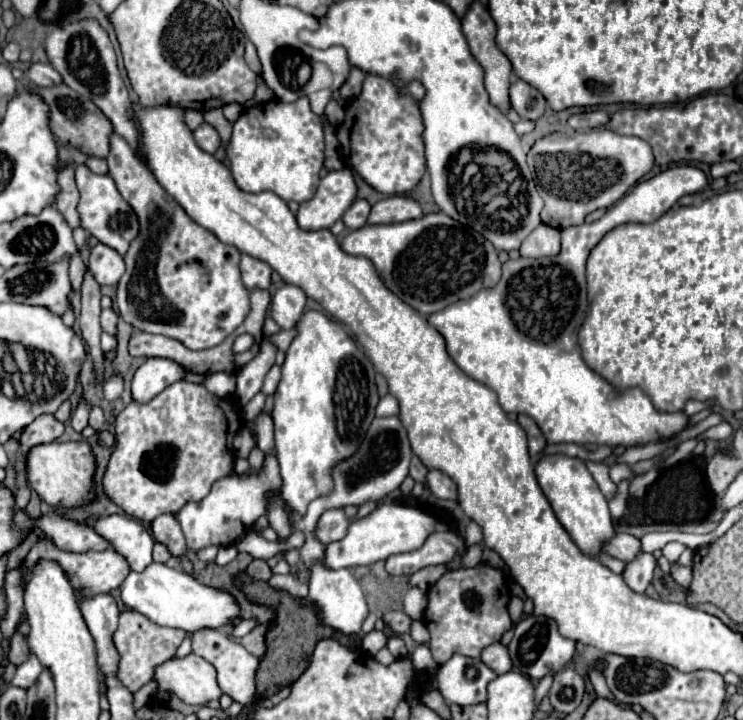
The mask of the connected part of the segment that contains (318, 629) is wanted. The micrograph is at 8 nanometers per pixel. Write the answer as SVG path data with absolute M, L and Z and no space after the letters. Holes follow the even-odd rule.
M240 572L236 576L234 584L238 590L242 590L246 594L246 598L250 602L264 604L276 612L276 620L270 622L270 628L266 632L266 654L260 660L256 680L254 680L256 682L256 696L258 698L270 698L282 686L292 684L306 670L316 642L322 638L334 638L336 632L332 628L326 628L320 624L320 618L316 616L312 604L302 604L302 600L296 600L296 598L288 596L286 592L272 590L266 582L252 580ZM290 656L292 656L292 666L290 666Z

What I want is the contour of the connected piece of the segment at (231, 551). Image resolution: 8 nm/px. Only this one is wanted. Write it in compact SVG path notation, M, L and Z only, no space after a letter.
M232 544L232 546L222 546L222 548L218 550L216 564L218 564L218 566L228 564L228 562L232 562L232 560L236 558L236 554L238 554L238 550L236 550L236 546L234 546L234 544Z

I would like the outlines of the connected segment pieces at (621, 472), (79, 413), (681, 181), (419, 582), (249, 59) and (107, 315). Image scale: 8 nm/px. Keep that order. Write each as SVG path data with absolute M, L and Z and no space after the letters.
M614 464L614 466L610 466L610 476L618 484L624 478L632 478L632 470L628 464Z
M82 400L82 402L76 406L76 410L72 412L70 422L72 422L72 426L74 426L76 432L82 432L82 430L88 426L88 414L90 414L90 408L92 408L92 404L90 404L88 400Z
M682 164L674 166L670 170L660 172L658 176L638 182L620 202L610 206L606 214L592 222L582 226L570 226L566 230L560 230L562 234L562 252L552 258L518 258L508 260L502 264L502 278L494 288L480 290L472 298L466 298L462 302L454 302L454 306L446 306L446 310L434 312L428 316L428 324L434 326L444 342L450 358L454 364L466 372L470 378L486 384L492 388L498 398L504 412L522 412L528 414L542 434L546 436L548 444L562 444L562 442L574 442L574 444L612 444L612 446L634 446L634 444L648 444L662 438L668 438L672 434L682 432L688 426L688 416L684 412L674 414L660 414L654 410L650 398L638 390L616 390L612 388L602 376L598 376L594 370L586 366L586 362L580 356L580 346L576 340L576 330L580 330L588 300L586 300L586 258L590 250L604 238L606 232L612 228L626 224L626 222L654 222L664 212L668 212L682 196L694 194L702 190L708 184L708 176L704 170Z
M428 566L428 568L422 568L418 570L416 574L410 576L410 586L418 586L422 590L428 590L448 568L444 566Z
M246 42L246 54L244 54L244 58L246 58L246 64L248 64L254 72L260 74L260 60L258 60L256 48L254 48L250 42Z
M112 308L110 310L102 310L102 314L100 314L100 326L102 326L104 332L116 334L116 320L118 320L118 316L116 316L116 312Z

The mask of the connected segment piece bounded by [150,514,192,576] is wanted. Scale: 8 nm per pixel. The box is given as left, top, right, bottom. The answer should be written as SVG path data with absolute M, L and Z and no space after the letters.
M160 514L150 524L150 532L152 532L154 540L160 542L160 544L164 544L172 556L180 558L182 570L192 576L192 562L186 556L188 554L188 546L186 546L182 530L178 526L178 520L172 514Z

